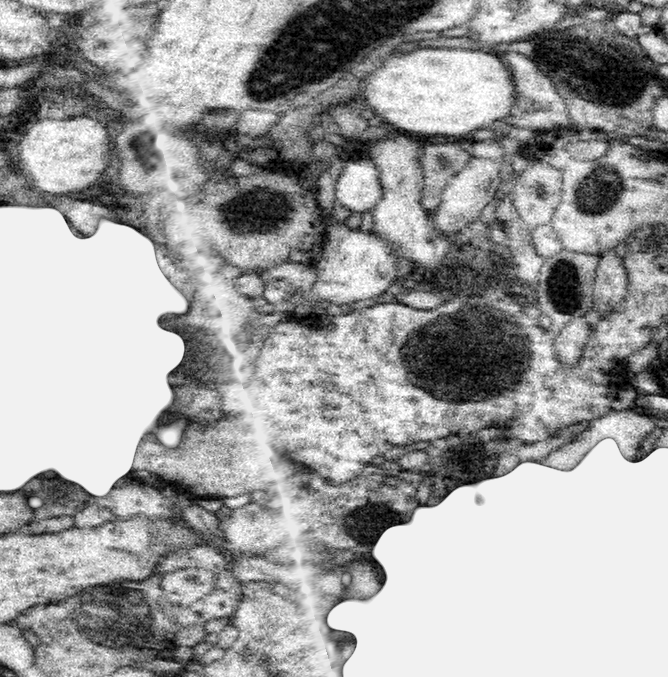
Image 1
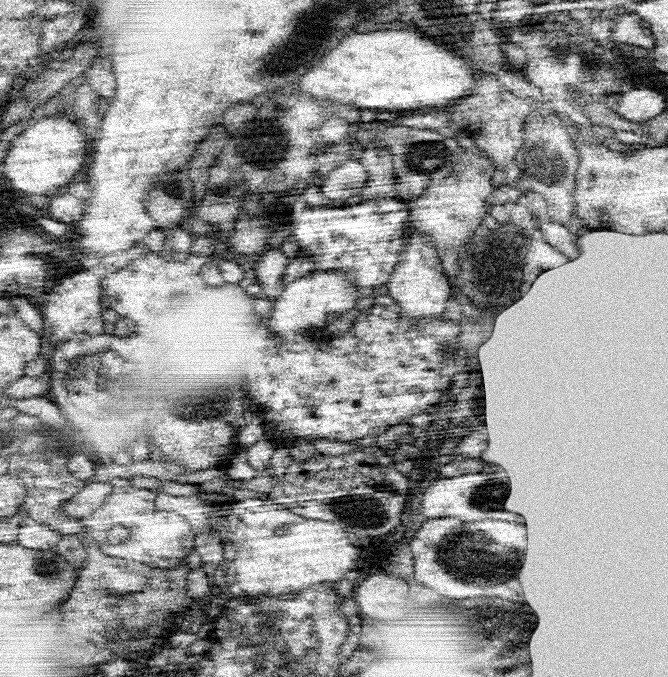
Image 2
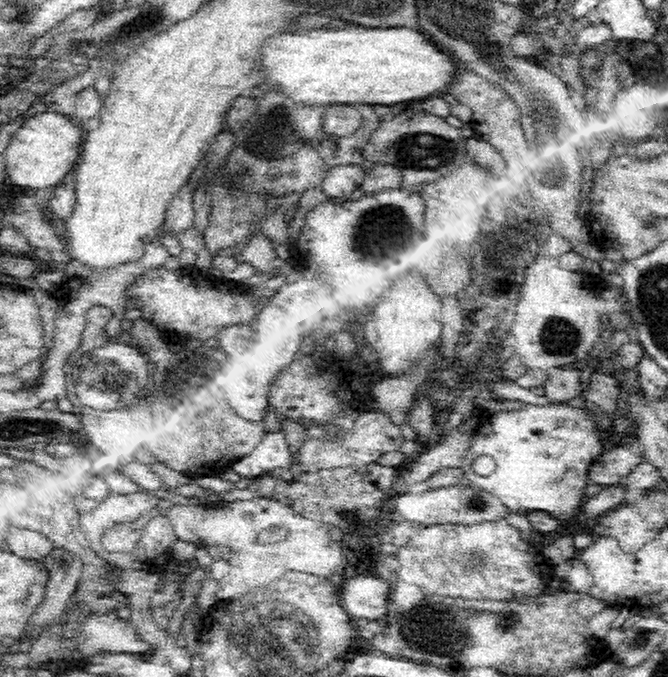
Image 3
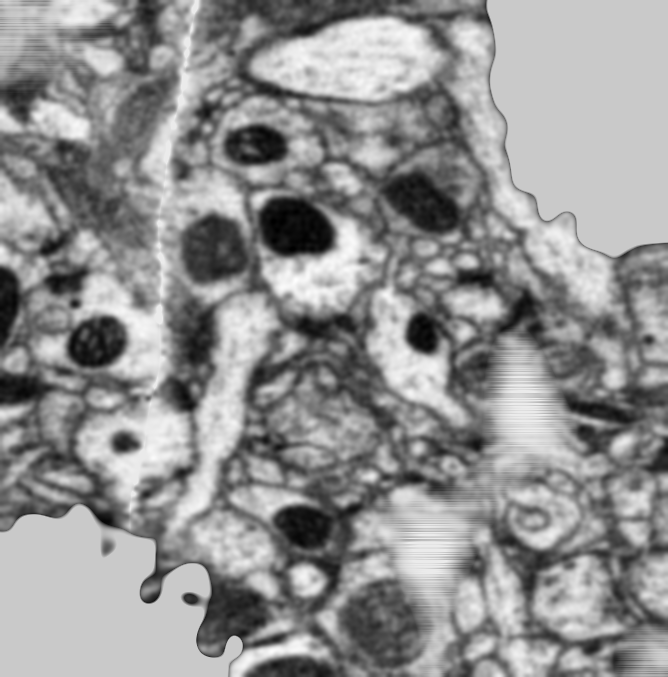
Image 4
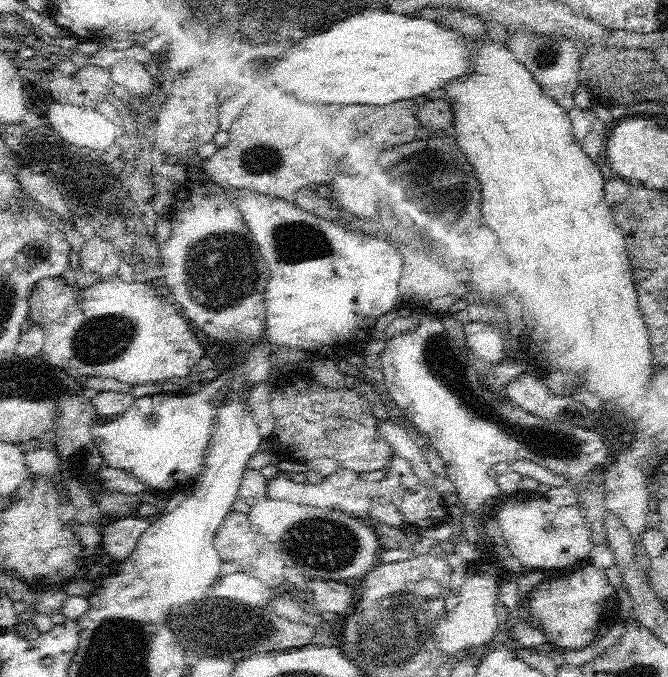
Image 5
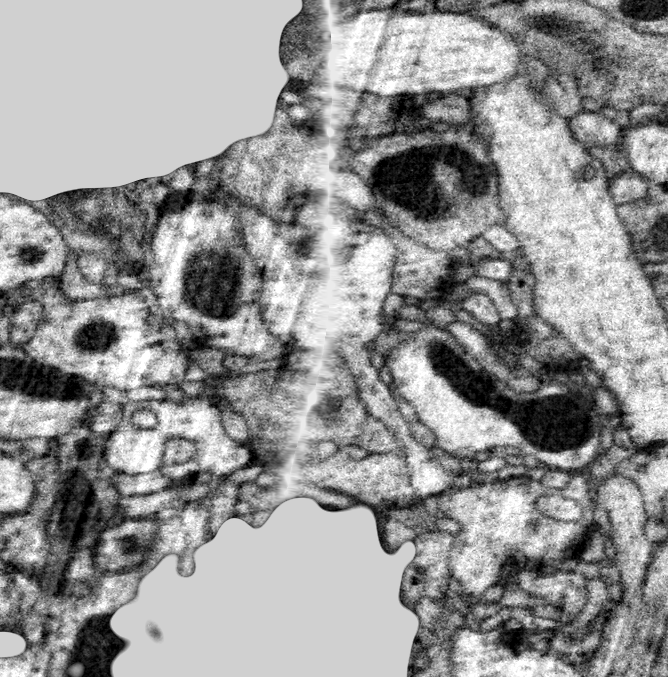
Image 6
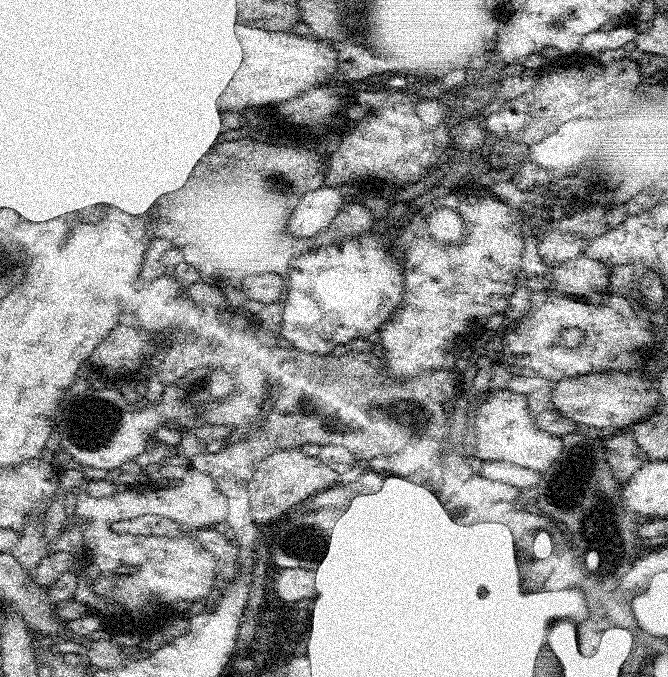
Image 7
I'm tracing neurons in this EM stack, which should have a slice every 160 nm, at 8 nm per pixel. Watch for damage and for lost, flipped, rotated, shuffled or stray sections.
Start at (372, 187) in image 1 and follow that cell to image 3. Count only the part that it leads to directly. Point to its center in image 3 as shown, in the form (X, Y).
(340, 181)

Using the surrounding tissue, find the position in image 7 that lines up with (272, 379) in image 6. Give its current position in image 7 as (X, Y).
(400, 373)

